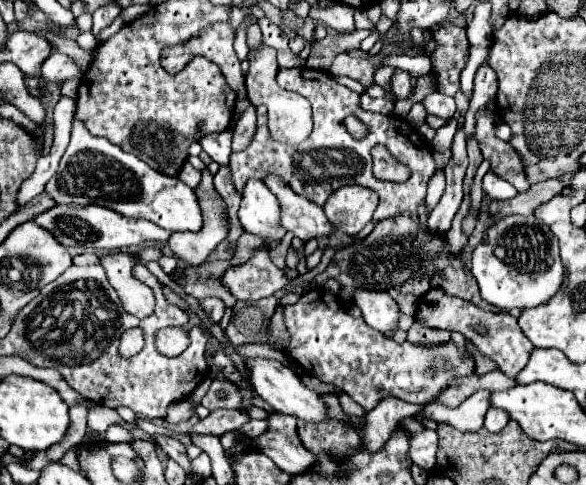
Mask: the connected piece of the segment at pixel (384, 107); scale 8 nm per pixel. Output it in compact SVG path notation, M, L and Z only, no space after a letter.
M363 92L361 106L363 106L363 110L369 110L369 112L393 114L393 100L391 98L371 98L367 92Z

